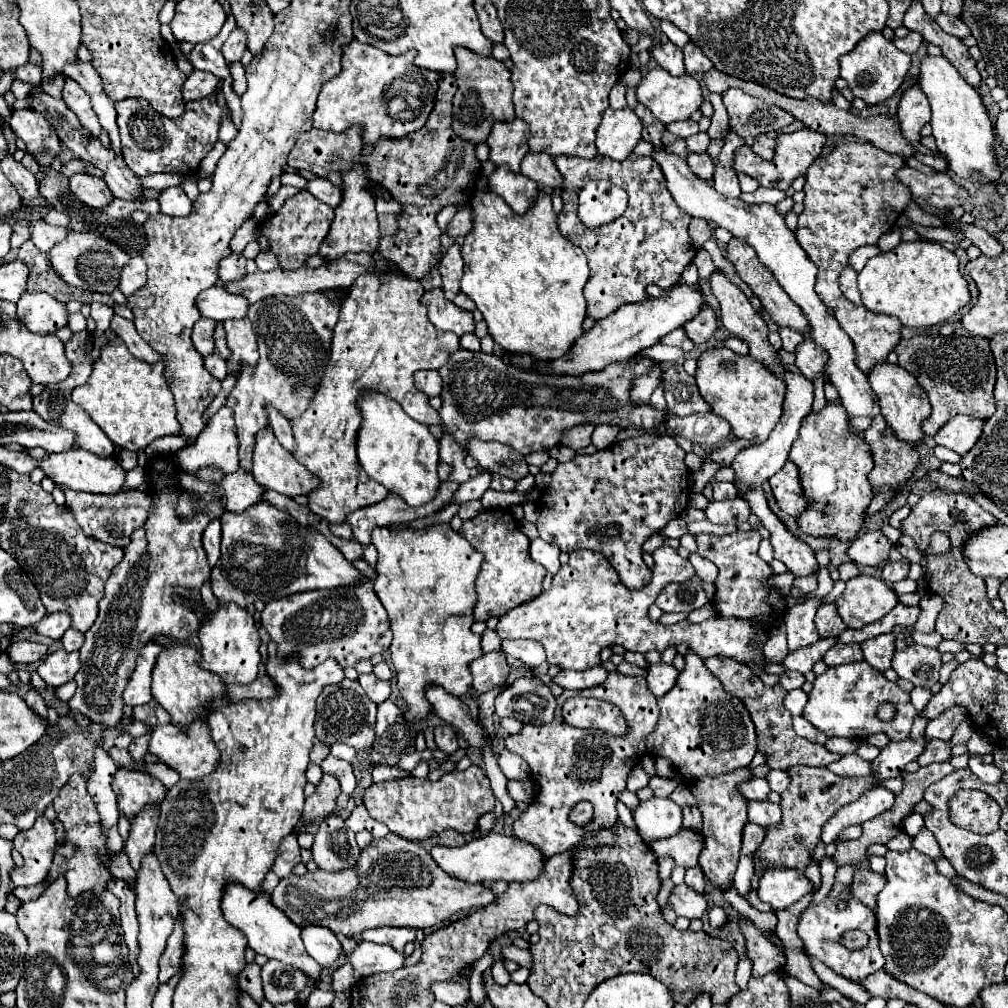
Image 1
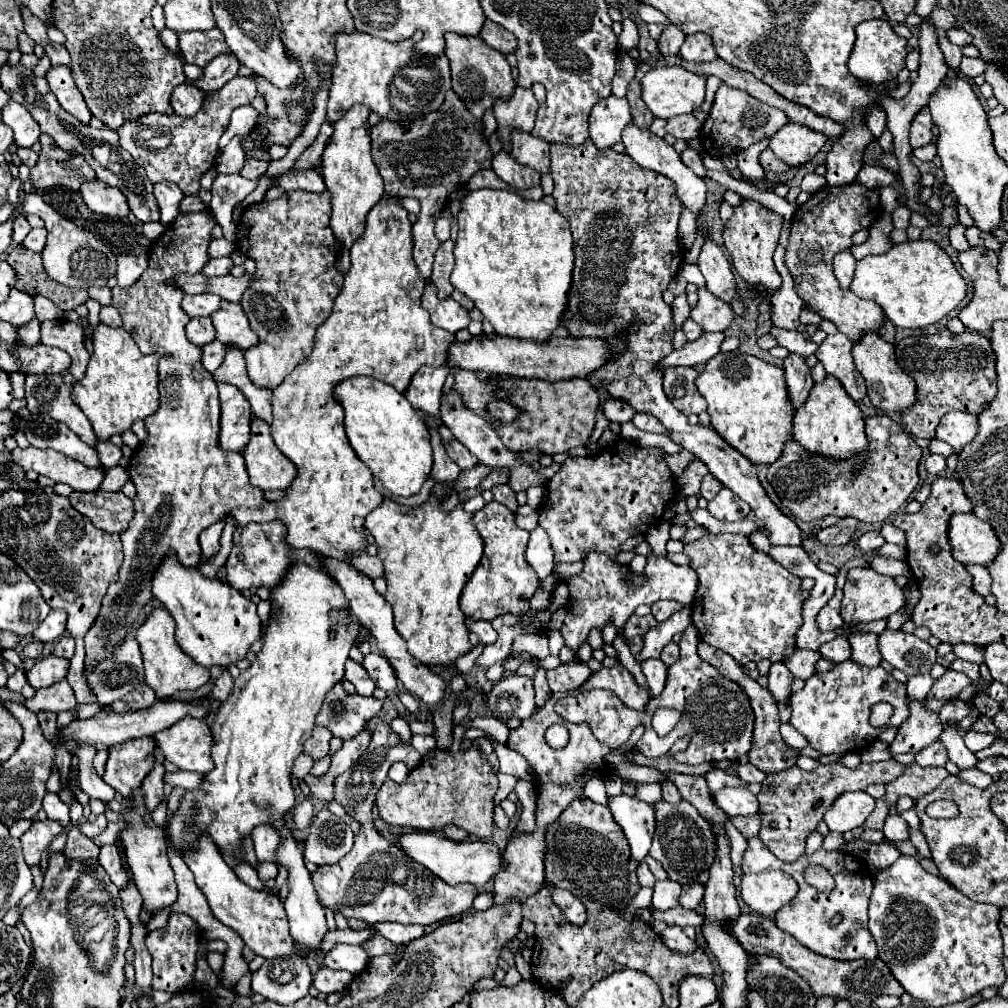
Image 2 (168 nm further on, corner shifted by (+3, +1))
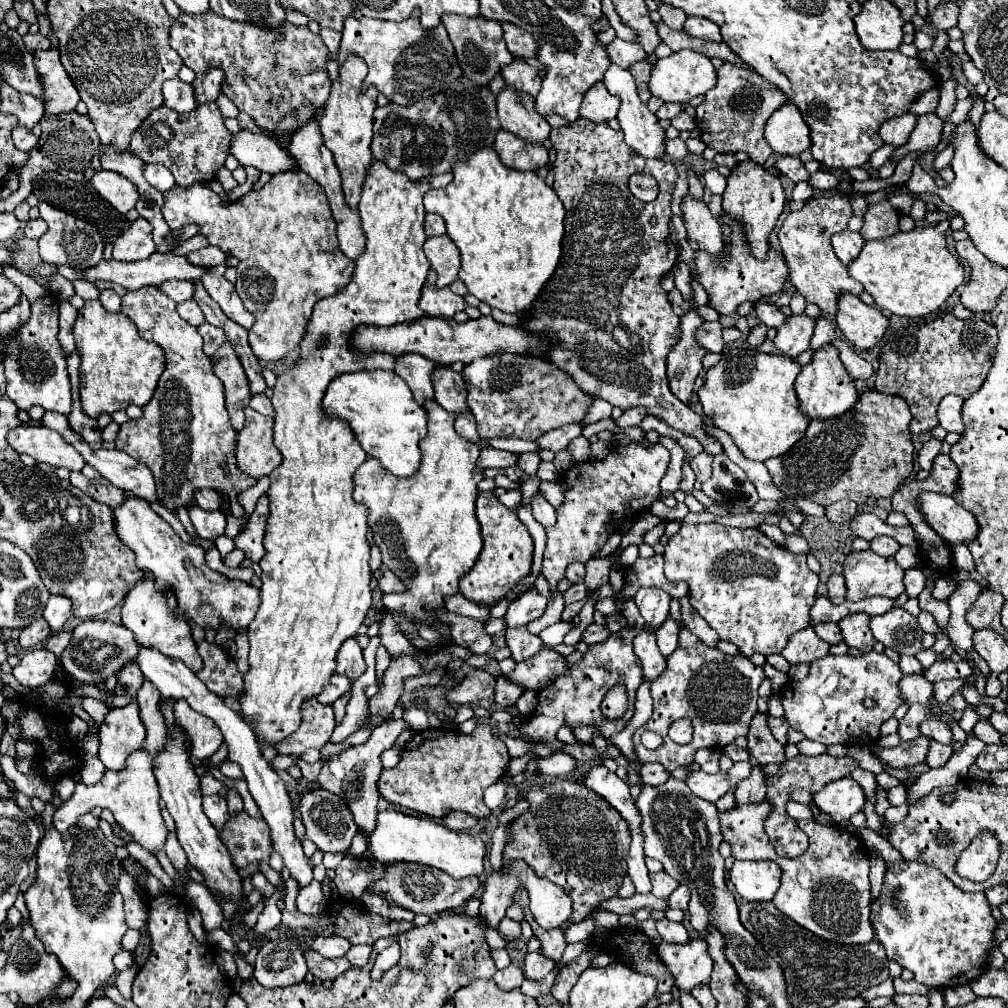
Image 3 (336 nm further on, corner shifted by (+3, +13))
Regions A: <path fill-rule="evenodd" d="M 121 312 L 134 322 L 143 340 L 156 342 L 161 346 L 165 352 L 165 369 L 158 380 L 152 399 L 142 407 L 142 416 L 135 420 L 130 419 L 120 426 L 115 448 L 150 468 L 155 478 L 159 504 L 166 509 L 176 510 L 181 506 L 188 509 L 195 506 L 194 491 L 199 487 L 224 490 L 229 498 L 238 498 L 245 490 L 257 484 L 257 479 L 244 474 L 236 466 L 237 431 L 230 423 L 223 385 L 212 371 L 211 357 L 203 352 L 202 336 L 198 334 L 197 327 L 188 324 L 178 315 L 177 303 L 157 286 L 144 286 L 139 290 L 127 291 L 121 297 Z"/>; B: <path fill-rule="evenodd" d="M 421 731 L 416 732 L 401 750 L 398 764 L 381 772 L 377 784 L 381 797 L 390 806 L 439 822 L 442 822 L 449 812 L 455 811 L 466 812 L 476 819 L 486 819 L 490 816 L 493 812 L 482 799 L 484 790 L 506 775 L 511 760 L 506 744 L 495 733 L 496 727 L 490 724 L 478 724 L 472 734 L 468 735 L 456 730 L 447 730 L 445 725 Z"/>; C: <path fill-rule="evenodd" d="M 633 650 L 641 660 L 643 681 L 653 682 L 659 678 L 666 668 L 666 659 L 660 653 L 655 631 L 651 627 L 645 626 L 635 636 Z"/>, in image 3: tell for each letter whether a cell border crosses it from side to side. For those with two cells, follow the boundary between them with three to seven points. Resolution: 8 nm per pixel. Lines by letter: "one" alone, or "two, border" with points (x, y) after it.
A: one
B: one
C: one

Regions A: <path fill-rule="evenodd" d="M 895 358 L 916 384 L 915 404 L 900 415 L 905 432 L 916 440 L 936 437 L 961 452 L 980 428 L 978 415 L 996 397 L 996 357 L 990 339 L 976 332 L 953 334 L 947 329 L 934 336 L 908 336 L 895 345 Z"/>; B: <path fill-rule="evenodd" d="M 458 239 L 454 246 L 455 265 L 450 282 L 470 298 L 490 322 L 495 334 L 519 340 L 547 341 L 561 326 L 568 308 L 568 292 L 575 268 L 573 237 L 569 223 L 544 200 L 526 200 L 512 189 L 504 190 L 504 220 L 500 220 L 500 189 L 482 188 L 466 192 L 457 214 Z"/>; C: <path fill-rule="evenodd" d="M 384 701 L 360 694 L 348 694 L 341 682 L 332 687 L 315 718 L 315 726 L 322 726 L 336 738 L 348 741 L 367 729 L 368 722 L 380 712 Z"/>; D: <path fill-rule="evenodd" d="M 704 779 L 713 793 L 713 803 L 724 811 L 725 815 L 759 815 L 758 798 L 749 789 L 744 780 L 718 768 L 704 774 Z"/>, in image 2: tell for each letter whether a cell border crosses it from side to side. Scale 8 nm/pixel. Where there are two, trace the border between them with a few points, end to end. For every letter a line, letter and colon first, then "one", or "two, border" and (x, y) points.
A: two, border (977, 416), (974, 413), (961, 410), (948, 411), (935, 427), (935, 436)
B: one
C: one
D: two, border (747, 788), (742, 786), (723, 787), (713, 793)

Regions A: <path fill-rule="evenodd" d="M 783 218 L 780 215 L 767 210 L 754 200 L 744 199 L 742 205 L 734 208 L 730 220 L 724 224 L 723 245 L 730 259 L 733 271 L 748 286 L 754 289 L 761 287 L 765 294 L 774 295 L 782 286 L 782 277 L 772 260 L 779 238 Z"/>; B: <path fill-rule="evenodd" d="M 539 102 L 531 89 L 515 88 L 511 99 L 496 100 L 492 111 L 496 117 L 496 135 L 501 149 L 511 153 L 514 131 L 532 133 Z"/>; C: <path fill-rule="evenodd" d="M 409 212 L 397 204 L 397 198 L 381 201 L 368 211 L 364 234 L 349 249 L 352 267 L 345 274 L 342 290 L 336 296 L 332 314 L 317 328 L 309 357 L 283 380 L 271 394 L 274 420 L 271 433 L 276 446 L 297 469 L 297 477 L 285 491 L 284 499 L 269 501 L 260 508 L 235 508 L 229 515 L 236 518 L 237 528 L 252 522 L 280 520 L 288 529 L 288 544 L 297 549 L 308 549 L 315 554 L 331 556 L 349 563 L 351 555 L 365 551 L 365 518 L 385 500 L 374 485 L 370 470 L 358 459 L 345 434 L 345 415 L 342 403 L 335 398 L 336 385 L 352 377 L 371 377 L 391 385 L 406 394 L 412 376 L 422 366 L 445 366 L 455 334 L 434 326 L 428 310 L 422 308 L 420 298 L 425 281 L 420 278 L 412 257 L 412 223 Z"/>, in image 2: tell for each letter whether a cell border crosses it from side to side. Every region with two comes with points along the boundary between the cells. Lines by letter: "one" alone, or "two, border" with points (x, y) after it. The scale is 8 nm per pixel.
A: one
B: one
C: one

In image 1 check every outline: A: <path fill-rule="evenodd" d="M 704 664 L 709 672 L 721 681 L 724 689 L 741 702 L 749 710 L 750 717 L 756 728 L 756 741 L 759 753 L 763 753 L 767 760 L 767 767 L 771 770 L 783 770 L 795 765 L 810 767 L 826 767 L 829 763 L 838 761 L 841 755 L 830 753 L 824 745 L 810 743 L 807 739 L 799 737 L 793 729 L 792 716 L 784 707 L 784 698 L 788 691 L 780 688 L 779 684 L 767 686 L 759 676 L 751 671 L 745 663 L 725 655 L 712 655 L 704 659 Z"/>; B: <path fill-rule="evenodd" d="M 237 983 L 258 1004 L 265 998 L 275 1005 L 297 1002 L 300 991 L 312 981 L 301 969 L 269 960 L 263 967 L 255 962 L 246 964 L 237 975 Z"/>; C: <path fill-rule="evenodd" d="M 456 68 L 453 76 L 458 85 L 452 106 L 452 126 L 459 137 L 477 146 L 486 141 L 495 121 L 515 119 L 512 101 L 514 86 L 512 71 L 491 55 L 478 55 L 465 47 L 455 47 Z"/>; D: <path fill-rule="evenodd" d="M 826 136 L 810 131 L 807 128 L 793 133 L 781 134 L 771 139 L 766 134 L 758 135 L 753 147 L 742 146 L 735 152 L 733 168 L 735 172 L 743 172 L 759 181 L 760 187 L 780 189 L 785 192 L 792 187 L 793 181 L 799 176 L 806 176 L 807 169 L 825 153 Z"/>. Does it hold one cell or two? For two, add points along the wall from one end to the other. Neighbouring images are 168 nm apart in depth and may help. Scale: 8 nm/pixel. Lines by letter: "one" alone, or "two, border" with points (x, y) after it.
A: one
B: two, border (262, 967), (260, 978), (264, 997)
C: one
D: two, border (776, 140), (774, 155), (771, 160), (763, 159), (750, 147)

